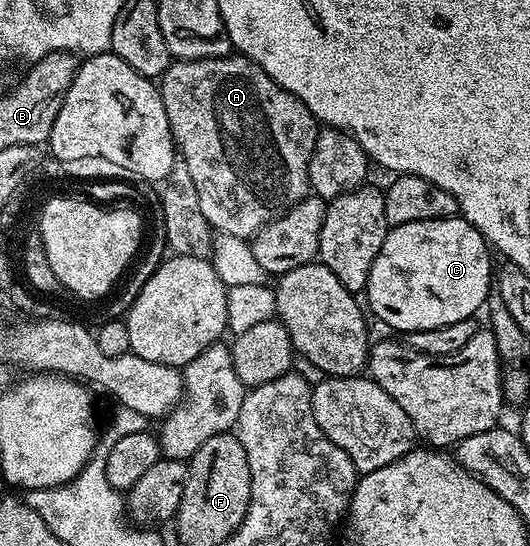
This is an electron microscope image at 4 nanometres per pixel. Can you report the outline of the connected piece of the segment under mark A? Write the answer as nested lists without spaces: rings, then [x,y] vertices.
[[[242,56],[175,60],[161,76],[159,95],[163,97],[165,116],[169,120],[169,128],[177,147],[178,157],[181,159],[181,165],[189,168],[189,176],[193,176],[193,188],[197,188],[197,200],[201,200],[201,212],[205,212],[205,220],[211,225],[212,231],[237,236],[241,240],[250,240],[270,222],[283,217],[302,198],[308,197],[309,160],[321,129],[320,123],[316,122],[314,116],[309,112],[309,108],[305,108],[305,104],[301,104],[301,100],[297,100],[297,96],[282,90],[257,63]]]

